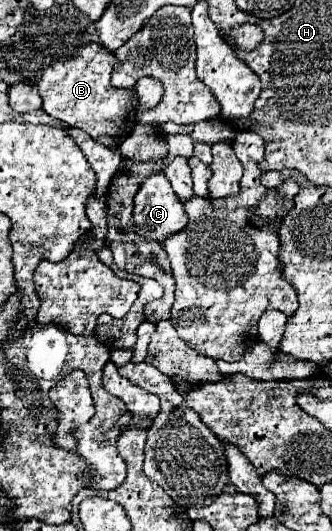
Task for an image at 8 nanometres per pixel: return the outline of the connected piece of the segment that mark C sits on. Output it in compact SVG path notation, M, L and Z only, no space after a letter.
M157 171L147 179L143 179L135 195L133 217L137 233L147 239L155 239L159 243L167 235L177 233L187 225L183 203L181 199L177 199L163 171Z

